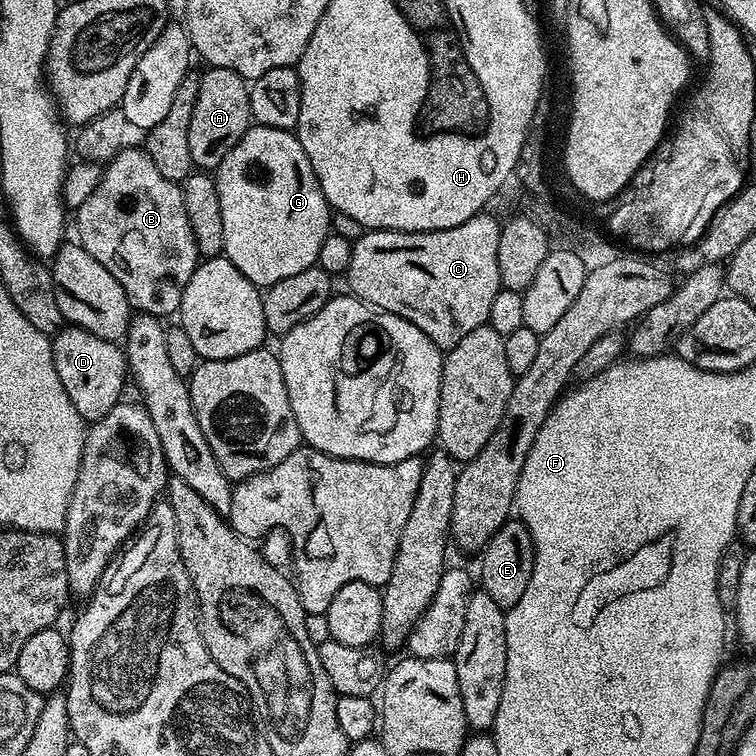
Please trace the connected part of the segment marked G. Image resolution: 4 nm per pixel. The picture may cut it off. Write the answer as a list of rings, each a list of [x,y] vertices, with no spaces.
[[[259,126],[249,128],[246,134],[242,134],[238,146],[234,146],[234,150],[230,150],[226,158],[222,158],[222,162],[214,170],[214,179],[218,186],[218,202],[222,205],[223,255],[227,256],[230,262],[234,262],[234,266],[238,266],[238,270],[242,270],[242,274],[246,274],[246,278],[250,278],[252,284],[263,290],[274,282],[282,282],[282,278],[290,278],[293,274],[298,274],[316,264],[318,250],[322,250],[322,242],[330,234],[330,209],[328,200],[322,194],[322,186],[310,166],[310,158],[306,158],[306,150],[302,150],[302,146],[296,141],[295,135],[290,134],[289,129]]]

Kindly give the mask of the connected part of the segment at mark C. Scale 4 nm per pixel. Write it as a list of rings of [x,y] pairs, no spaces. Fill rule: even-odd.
[[[481,214],[446,230],[433,232],[390,232],[387,230],[368,230],[362,238],[354,241],[350,254],[350,266],[346,281],[351,295],[357,296],[373,308],[406,318],[414,322],[430,342],[447,350],[462,342],[470,330],[487,324],[490,305],[494,294],[501,290],[498,274],[498,238],[502,227],[501,221],[489,214]]]

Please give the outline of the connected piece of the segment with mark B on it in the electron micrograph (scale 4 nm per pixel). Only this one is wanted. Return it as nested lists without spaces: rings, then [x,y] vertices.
[[[125,146],[115,158],[109,160],[106,167],[101,171],[98,186],[94,186],[94,194],[90,194],[90,198],[86,198],[86,202],[82,202],[82,206],[75,209],[74,216],[76,216],[75,239],[87,252],[94,254],[94,258],[98,258],[98,262],[102,262],[102,266],[106,266],[106,270],[110,270],[110,274],[114,274],[114,278],[118,278],[118,286],[122,286],[122,290],[126,290],[128,303],[132,305],[137,313],[165,318],[164,316],[170,315],[171,312],[173,315],[179,309],[182,294],[186,292],[186,282],[190,282],[190,274],[194,274],[196,265],[200,263],[202,257],[194,240],[194,230],[190,228],[190,218],[186,216],[183,187],[177,181],[162,178],[158,166],[154,166],[150,154],[144,151],[143,147]]]

